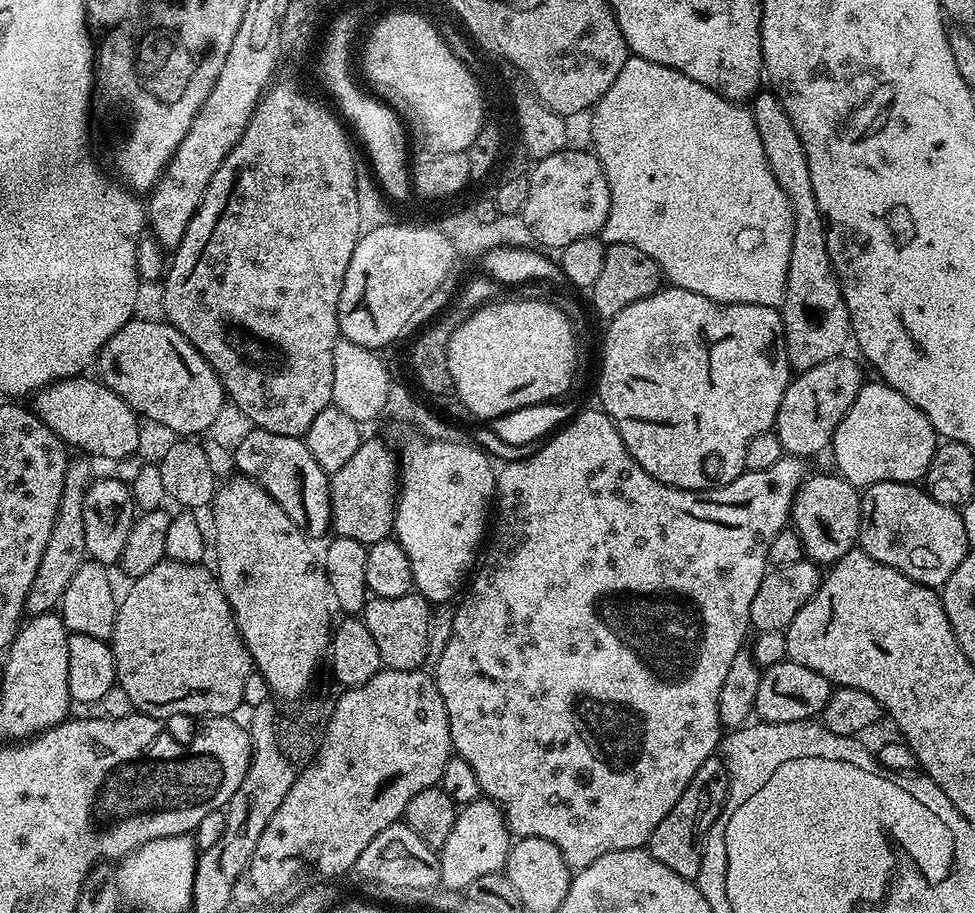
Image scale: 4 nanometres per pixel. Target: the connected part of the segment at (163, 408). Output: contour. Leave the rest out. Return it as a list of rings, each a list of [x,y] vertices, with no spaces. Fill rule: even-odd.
[[[133,318],[118,330],[102,346],[100,355],[96,357],[94,364],[100,373],[98,379],[122,402],[126,402],[137,416],[145,421],[153,420],[156,424],[161,424],[164,428],[176,432],[180,438],[196,438],[204,432],[220,416],[220,411],[226,405],[226,393],[224,384],[220,380],[220,375],[202,358],[202,354],[188,341],[183,334],[175,328],[173,324],[160,320],[140,320]]]

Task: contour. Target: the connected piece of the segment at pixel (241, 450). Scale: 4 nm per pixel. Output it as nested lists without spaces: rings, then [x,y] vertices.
[[[253,427],[251,431],[234,444],[235,471],[262,485],[270,498],[274,498],[274,502],[290,514],[294,526],[298,526],[305,536],[327,537],[332,527],[329,473],[324,472],[301,437],[274,434],[258,427]]]

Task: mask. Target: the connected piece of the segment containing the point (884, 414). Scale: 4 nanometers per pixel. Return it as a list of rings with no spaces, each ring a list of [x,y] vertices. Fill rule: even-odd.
[[[865,382],[858,390],[858,398],[854,398],[854,406],[846,410],[842,422],[832,435],[830,453],[836,459],[835,471],[843,476],[846,482],[850,482],[855,488],[861,490],[878,482],[902,482],[903,484],[916,484],[923,481],[926,470],[934,458],[934,450],[938,443],[936,431],[932,429],[932,423],[918,410],[918,406],[910,403],[905,396],[898,394],[886,383]]]

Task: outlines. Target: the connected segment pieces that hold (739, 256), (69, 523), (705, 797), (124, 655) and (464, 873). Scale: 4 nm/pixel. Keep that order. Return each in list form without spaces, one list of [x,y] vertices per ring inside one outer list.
[[[629,55],[626,66],[618,70],[614,86],[610,86],[610,90],[606,90],[596,107],[591,109],[591,116],[590,148],[599,158],[602,170],[606,174],[606,182],[610,186],[610,214],[606,218],[602,233],[605,245],[638,246],[642,254],[650,254],[650,258],[658,262],[663,279],[671,287],[702,294],[719,304],[757,304],[779,309],[784,302],[784,291],[788,281],[790,250],[794,242],[794,216],[792,203],[788,201],[782,186],[778,186],[778,178],[774,178],[766,162],[766,150],[762,150],[762,138],[758,138],[758,126],[751,111],[743,103],[719,96],[714,90],[702,86],[702,82],[694,82],[694,78],[686,78],[686,74],[670,66],[658,66],[658,62]]]
[[[69,459],[68,469],[64,475],[62,498],[58,506],[58,514],[54,518],[54,530],[50,530],[50,542],[46,542],[46,550],[42,550],[42,562],[38,562],[38,574],[30,586],[30,594],[24,603],[25,613],[29,617],[51,613],[59,605],[62,594],[66,594],[66,586],[70,586],[74,574],[78,574],[78,566],[86,559],[86,530],[82,526],[82,506],[86,498],[86,490],[94,479],[92,468],[87,459]]]
[[[714,754],[706,762],[702,762],[702,766],[698,766],[694,778],[690,778],[690,786],[686,786],[686,790],[682,790],[682,798],[674,802],[674,810],[670,810],[670,814],[666,814],[662,822],[658,822],[654,834],[650,834],[646,850],[654,858],[658,858],[662,866],[670,866],[674,874],[682,874],[682,878],[695,881],[700,875],[704,841],[718,814],[724,809],[727,797],[728,766],[719,755]]]
[[[167,558],[154,570],[135,577],[128,588],[128,593],[123,593],[116,610],[116,621],[112,631],[111,645],[116,663],[116,683],[119,691],[128,695],[128,700],[133,704],[137,713],[165,718],[164,716],[200,716],[199,718],[211,718],[213,716],[232,716],[236,707],[244,704],[244,691],[246,682],[254,674],[252,656],[244,645],[244,639],[240,636],[240,627],[236,624],[236,613],[228,605],[228,600],[220,588],[220,581],[216,579],[211,571],[204,569],[203,563],[187,564],[186,562],[174,562]]]
[[[481,796],[457,811],[454,830],[446,838],[446,846],[438,850],[441,866],[441,882],[446,889],[466,889],[486,874],[503,871],[508,861],[512,836],[504,821],[504,815],[495,801]]]

